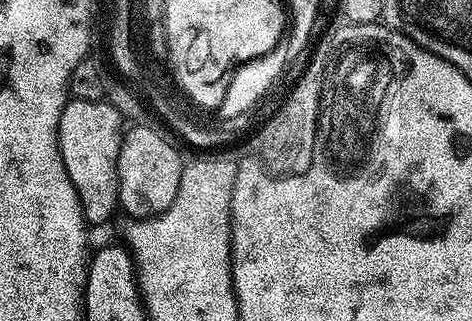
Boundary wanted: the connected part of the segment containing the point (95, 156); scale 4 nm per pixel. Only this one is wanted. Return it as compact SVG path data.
M72 98L63 107L59 122L59 148L65 161L65 173L77 189L83 217L88 224L107 223L119 206L119 174L117 161L121 153L125 123L110 102L85 101Z

